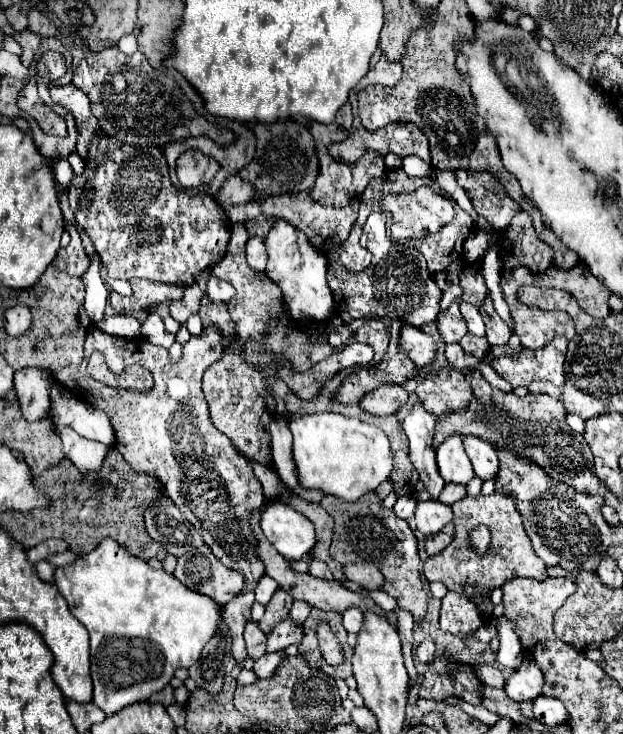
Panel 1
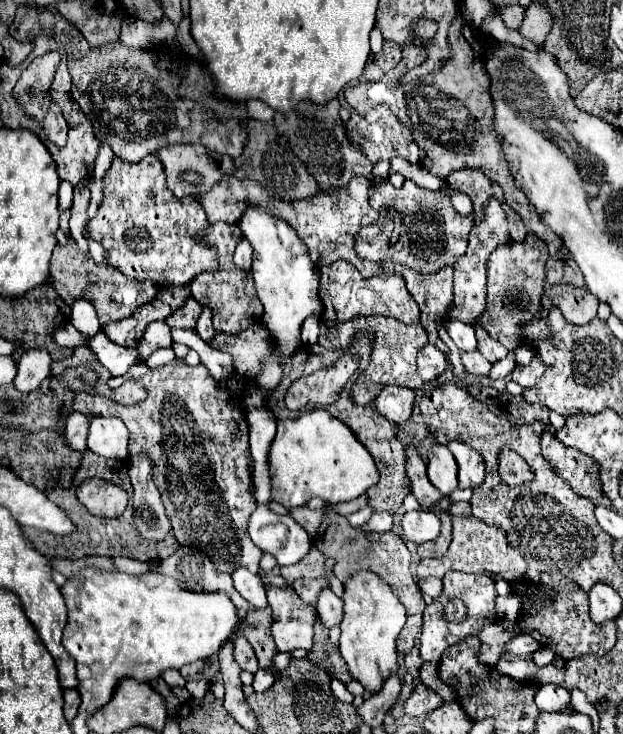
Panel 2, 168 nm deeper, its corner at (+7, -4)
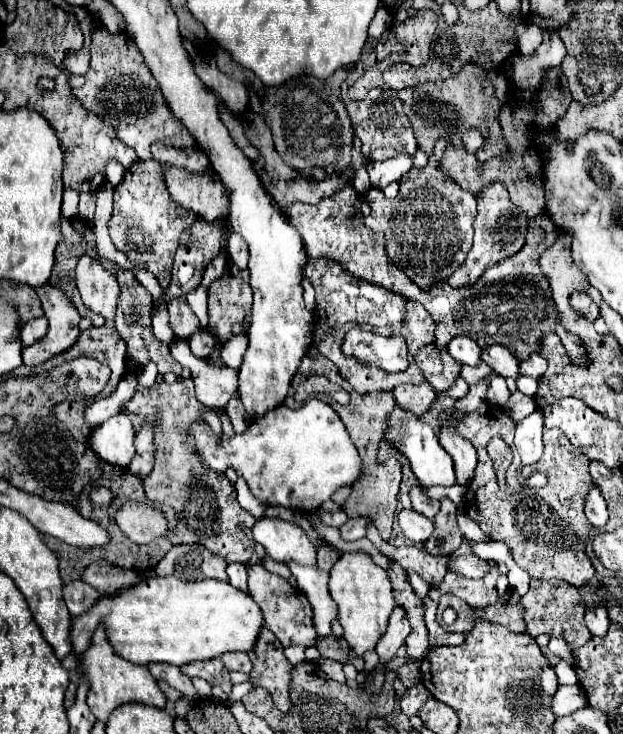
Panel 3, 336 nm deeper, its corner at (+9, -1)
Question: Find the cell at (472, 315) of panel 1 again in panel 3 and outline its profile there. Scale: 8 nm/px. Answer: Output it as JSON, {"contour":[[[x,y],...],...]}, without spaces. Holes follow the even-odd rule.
{"contour":[[[466,336],[454,338],[448,346],[448,352],[460,364],[468,364],[468,366],[478,366],[480,364],[480,348],[472,338],[466,338]]]}

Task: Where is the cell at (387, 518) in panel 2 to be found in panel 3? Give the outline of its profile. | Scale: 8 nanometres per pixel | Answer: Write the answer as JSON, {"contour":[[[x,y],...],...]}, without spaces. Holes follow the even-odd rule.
{"contour":[[[348,518],[348,522],[346,522],[344,526],[340,526],[340,536],[342,536],[342,540],[354,542],[354,540],[362,538],[364,532],[366,532],[366,522],[368,522],[368,520],[364,520],[364,518],[356,518],[356,520]]]}

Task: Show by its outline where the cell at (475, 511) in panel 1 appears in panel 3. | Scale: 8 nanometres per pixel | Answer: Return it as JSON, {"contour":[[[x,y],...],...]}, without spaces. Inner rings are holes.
{"contour":[[[464,540],[462,546],[450,554],[450,560],[448,560],[448,568],[466,576],[466,578],[480,578],[486,568],[492,566],[492,562],[484,562],[480,560],[472,550],[470,550],[470,542]]]}

